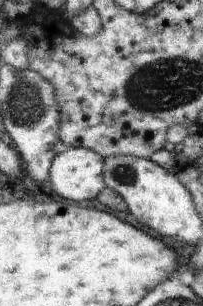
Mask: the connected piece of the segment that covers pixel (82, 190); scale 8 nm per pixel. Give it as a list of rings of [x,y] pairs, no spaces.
[[[72,147],[54,160],[49,188],[64,200],[88,202],[109,188],[105,182],[105,158],[85,147]]]

